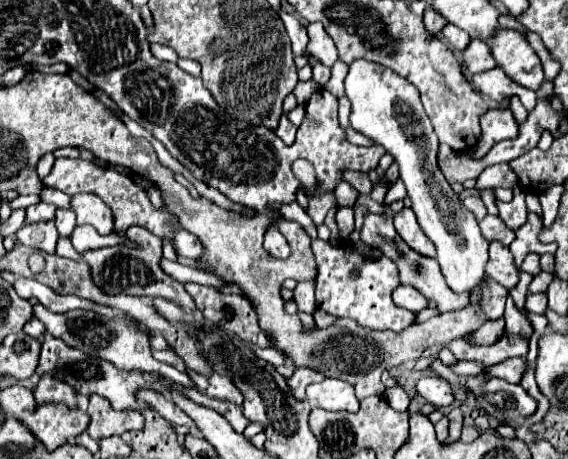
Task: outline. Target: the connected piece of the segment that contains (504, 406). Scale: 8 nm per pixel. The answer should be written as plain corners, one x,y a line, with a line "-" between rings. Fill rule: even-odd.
468,377
466,389
474,393
482,409
498,421
516,421
518,417
530,417
536,411
536,401
520,385
504,383
502,379
480,383
480,377

